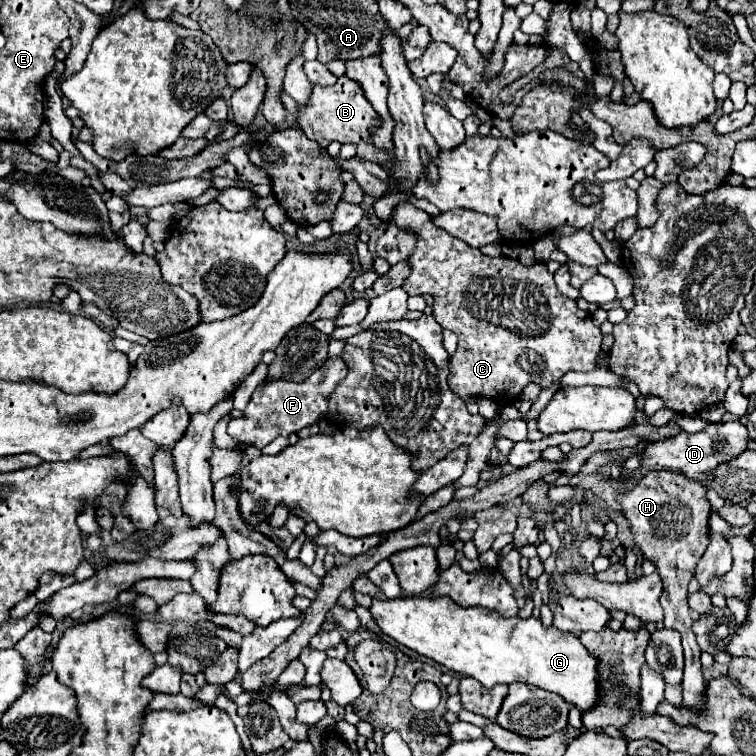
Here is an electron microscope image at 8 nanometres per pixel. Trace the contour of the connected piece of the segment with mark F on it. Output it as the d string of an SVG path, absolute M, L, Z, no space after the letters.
M337 356L337 358L325 360L325 366L315 370L301 384L287 382L287 380L275 380L275 382L261 384L255 390L249 406L245 408L245 416L229 422L229 428L227 428L229 436L235 438L239 444L263 448L277 436L287 438L289 434L293 434L293 432L297 432L309 424L319 422L327 412L327 396L345 378L345 374L347 374L347 366L341 360L341 356Z

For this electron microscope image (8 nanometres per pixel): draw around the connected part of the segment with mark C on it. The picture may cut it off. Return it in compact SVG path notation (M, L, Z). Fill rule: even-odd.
M399 202L393 208L391 220L397 228L405 228L417 236L415 250L407 258L411 274L403 282L405 292L409 296L431 294L433 318L441 328L455 332L459 338L457 350L449 358L449 388L457 396L463 400L471 396L485 396L505 406L507 402L515 402L529 382L537 382L541 388L547 388L571 370L589 372L595 368L595 358L601 352L601 330L591 322L589 312L583 312L575 300L569 300L557 290L553 274L547 272L543 262L535 262L527 268L519 260L507 256L483 256L479 248L471 248L437 228L429 220L429 214L415 208L411 202Z

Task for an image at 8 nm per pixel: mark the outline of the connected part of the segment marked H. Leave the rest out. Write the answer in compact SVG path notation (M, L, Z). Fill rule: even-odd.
M649 470L637 486L631 490L623 490L619 494L619 504L625 510L625 518L631 524L631 532L635 536L635 544L641 554L657 566L657 574L663 580L661 606L667 628L675 628L681 634L685 648L685 672L683 672L683 704L689 708L699 708L701 694L705 692L705 678L701 674L699 662L699 646L695 642L695 634L691 632L691 616L687 604L687 584L695 572L697 560L701 560L707 544L709 544L709 514L711 504L705 498L705 488L679 472L669 470Z

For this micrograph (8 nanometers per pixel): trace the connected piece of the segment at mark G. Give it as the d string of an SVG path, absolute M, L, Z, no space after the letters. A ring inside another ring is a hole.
M445 596L375 598L369 610L387 636L461 676L475 678L485 688L525 682L559 694L581 712L589 712L597 704L599 660L585 650L575 634L559 632L553 626L543 628L539 618L505 618L499 612L485 608L461 608Z

